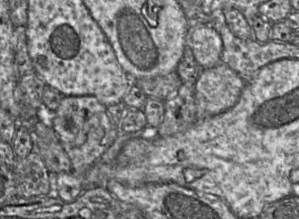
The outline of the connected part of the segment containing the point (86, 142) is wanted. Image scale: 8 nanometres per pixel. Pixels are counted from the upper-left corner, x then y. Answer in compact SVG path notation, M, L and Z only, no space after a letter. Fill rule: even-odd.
M64 96L58 109L51 113L52 127L73 168L73 174L84 176L111 147L119 134L119 128L107 112L107 107L95 96Z

